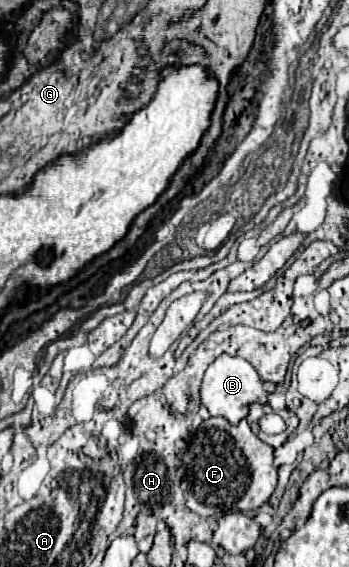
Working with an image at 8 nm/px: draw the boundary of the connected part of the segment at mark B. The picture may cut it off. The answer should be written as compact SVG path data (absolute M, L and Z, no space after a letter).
M222 354L204 372L200 386L200 400L208 408L210 416L224 416L230 424L238 424L238 420L246 418L248 404L252 402L266 404L266 390L262 388L262 380L258 372L254 372L254 366L250 362L242 360L240 356Z

